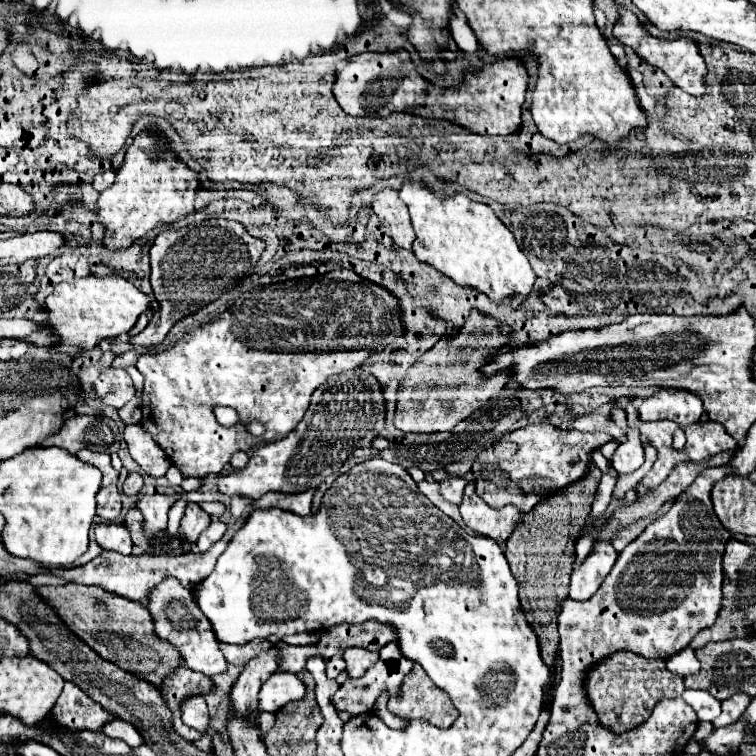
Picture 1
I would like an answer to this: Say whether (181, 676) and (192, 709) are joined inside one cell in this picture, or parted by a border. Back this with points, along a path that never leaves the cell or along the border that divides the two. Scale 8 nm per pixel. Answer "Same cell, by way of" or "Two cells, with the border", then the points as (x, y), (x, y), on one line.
Two cells, with the border (202, 735), (183, 722), (182, 707), (183, 702), (186, 702), (188, 699), (203, 697)

